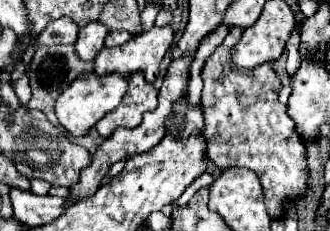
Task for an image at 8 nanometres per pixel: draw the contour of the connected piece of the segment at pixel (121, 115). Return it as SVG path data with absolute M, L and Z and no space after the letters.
M133 73L127 77L129 87L127 93L123 95L121 105L107 113L95 129L103 139L111 137L117 127L127 127L133 129L143 121L145 111L153 111L157 107L157 89L145 81L143 73Z

